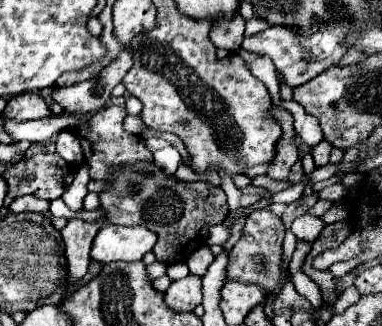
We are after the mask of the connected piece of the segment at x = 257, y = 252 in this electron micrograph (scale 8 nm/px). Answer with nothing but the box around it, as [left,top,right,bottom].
[226,209,288,299]

